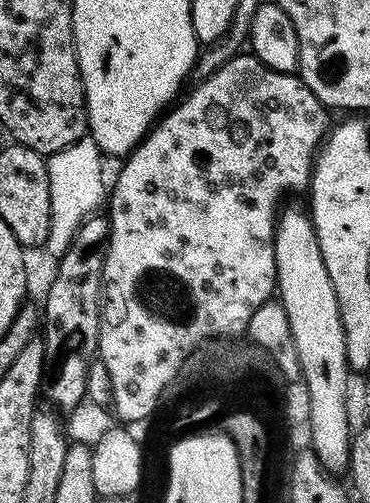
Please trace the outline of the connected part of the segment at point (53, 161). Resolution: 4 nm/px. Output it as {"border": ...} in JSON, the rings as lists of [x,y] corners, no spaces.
{"border":[[[86,135],[68,146],[46,158],[49,191],[50,191],[50,229],[45,251],[53,259],[60,258],[70,247],[75,233],[81,228],[82,221],[96,214],[104,204],[107,192],[101,182],[100,161],[103,153],[92,136]]]}

